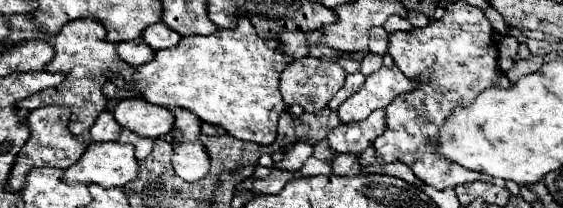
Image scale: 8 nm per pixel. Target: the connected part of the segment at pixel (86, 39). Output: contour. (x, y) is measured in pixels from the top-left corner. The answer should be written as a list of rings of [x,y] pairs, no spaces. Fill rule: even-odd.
[[[74,19],[68,21],[54,37],[54,59],[46,65],[48,73],[64,73],[66,79],[52,89],[34,93],[22,101],[16,103],[18,109],[36,109],[42,105],[62,105],[62,107],[70,107],[70,121],[68,121],[68,131],[74,137],[86,135],[86,131],[94,125],[96,117],[102,113],[102,109],[108,107],[108,99],[102,95],[102,85],[104,81],[108,81],[110,75],[123,75],[126,71],[126,81],[132,79],[135,68],[124,63],[114,45],[104,41],[102,37],[106,35],[106,29],[94,21],[94,19]]]

